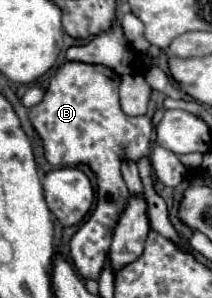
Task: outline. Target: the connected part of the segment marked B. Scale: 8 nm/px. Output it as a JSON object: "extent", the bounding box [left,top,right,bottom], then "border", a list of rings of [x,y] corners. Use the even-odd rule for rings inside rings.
{"extent":[29,63,153,281],"border":[[[65,63],[51,79],[45,97],[39,105],[29,109],[29,119],[39,133],[45,149],[45,159],[55,167],[87,165],[97,175],[97,205],[91,217],[73,235],[69,249],[71,259],[83,279],[99,281],[111,247],[113,229],[123,213],[131,193],[121,177],[121,163],[137,163],[149,157],[153,123],[147,115],[131,117],[123,113],[119,105],[121,77],[105,65],[89,63]]]}

